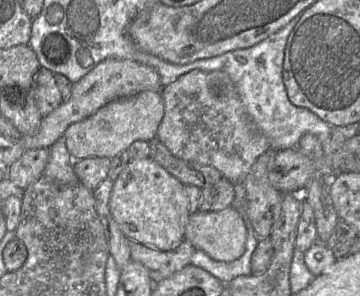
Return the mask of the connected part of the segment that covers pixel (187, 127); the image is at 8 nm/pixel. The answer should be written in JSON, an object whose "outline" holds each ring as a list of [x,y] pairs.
{"outline":[[[192,70],[161,90],[164,115],[156,137],[177,158],[212,166],[232,183],[241,183],[257,159],[271,147],[268,139],[255,127],[241,101],[238,89],[223,71]]]}

